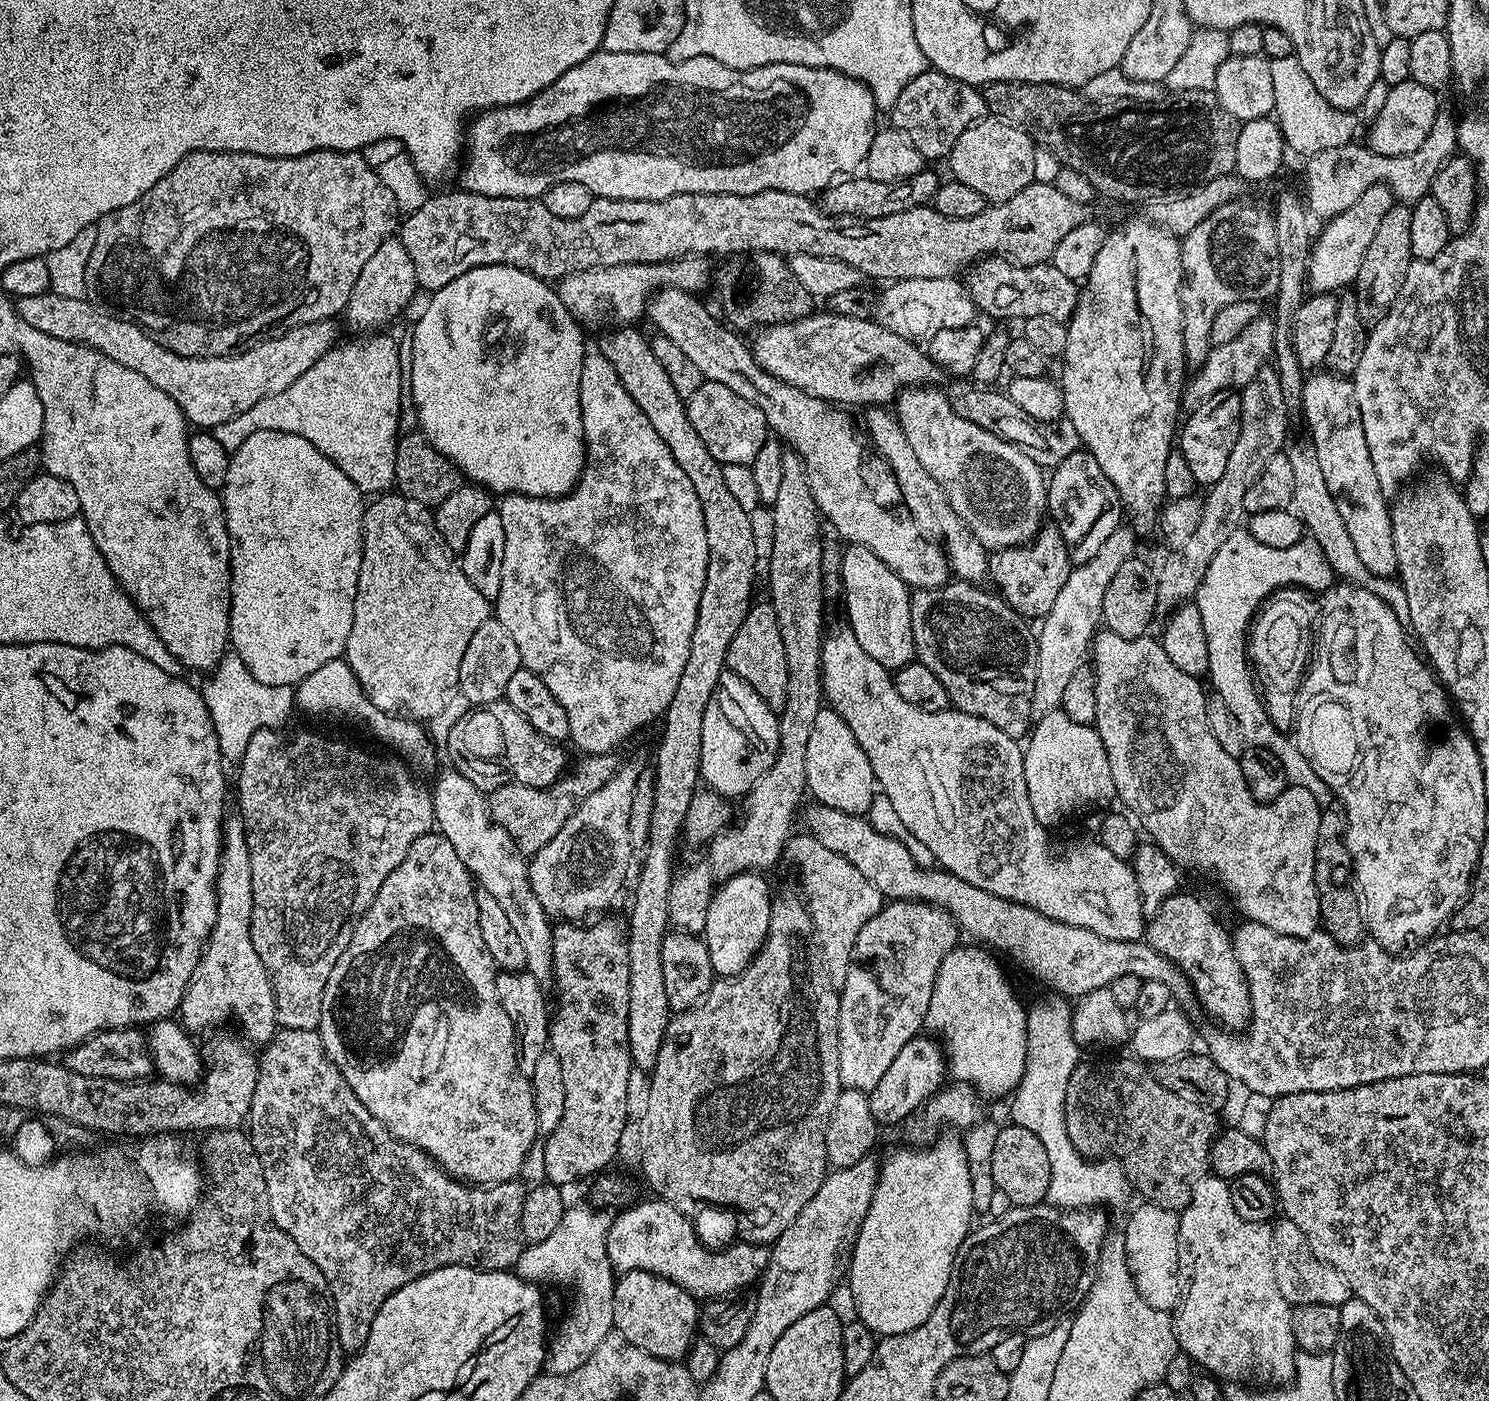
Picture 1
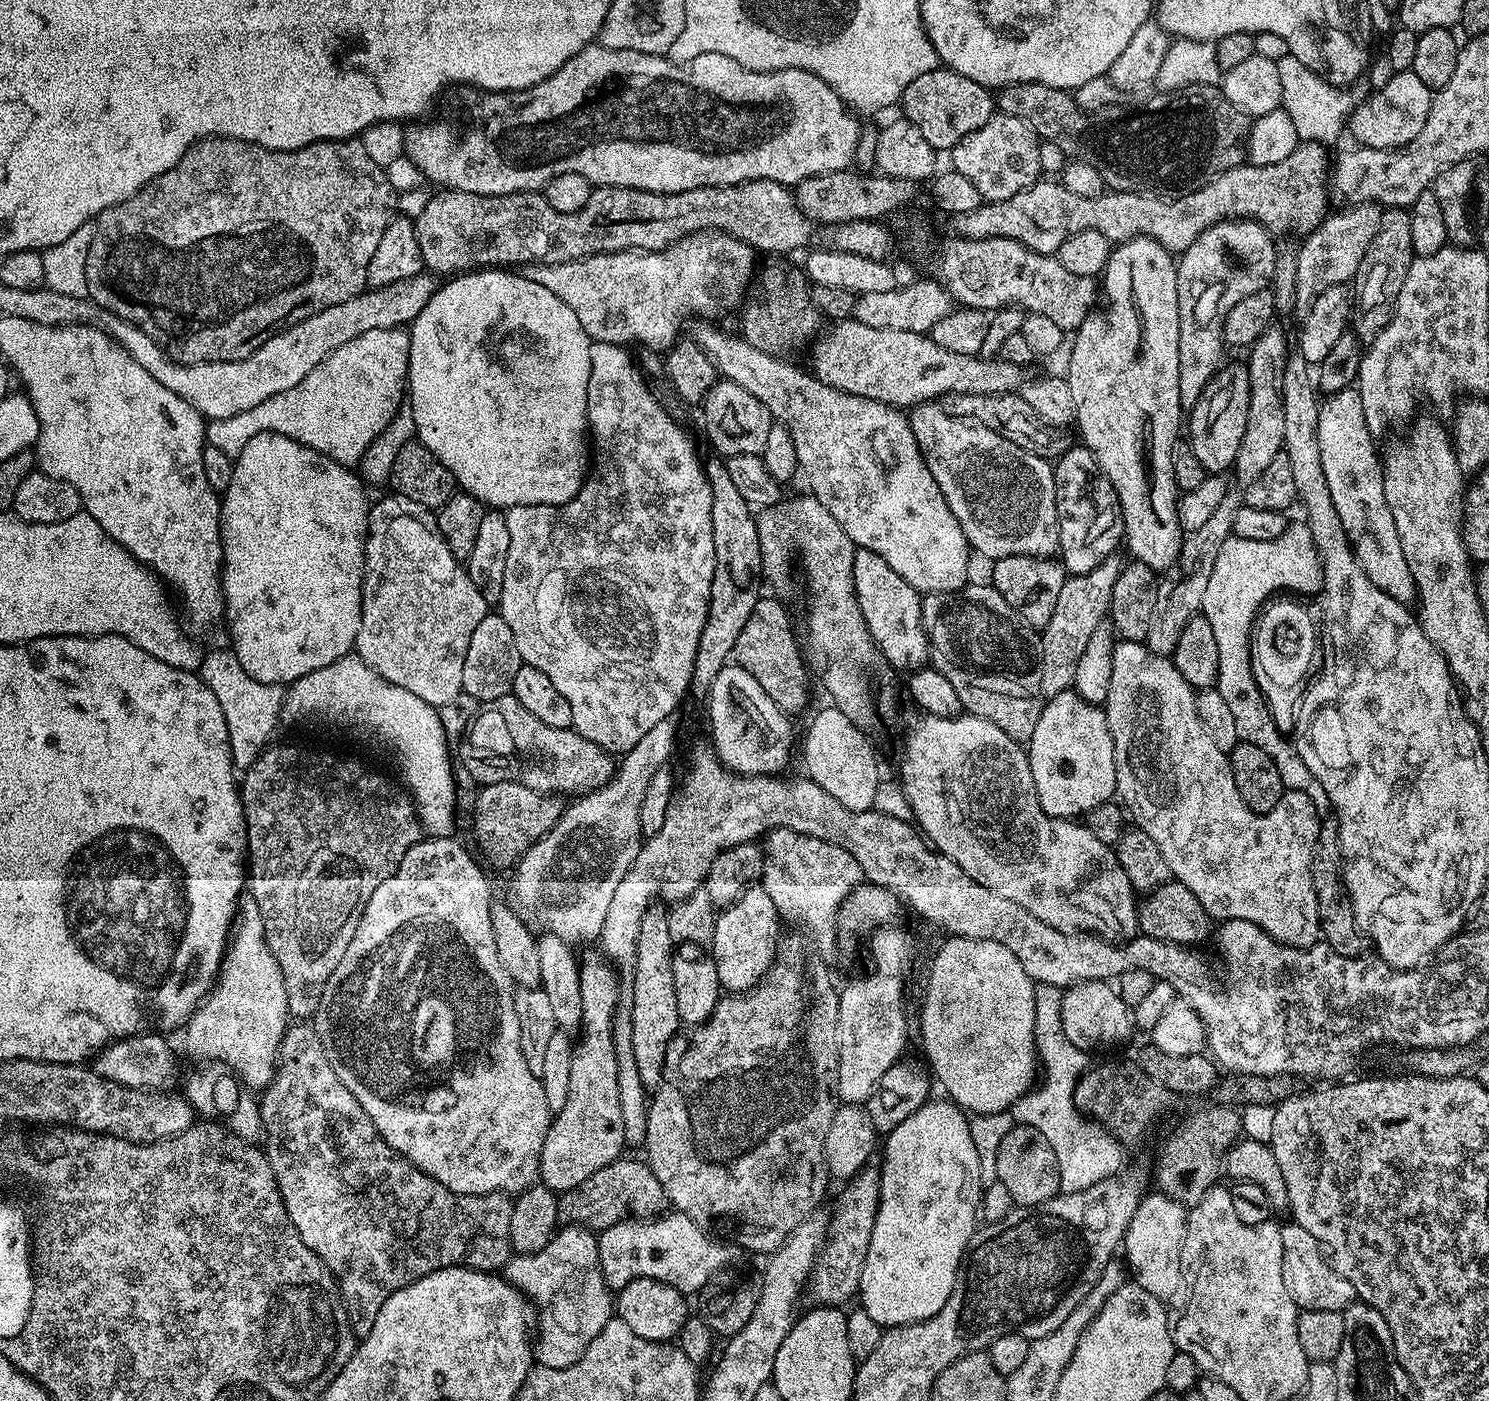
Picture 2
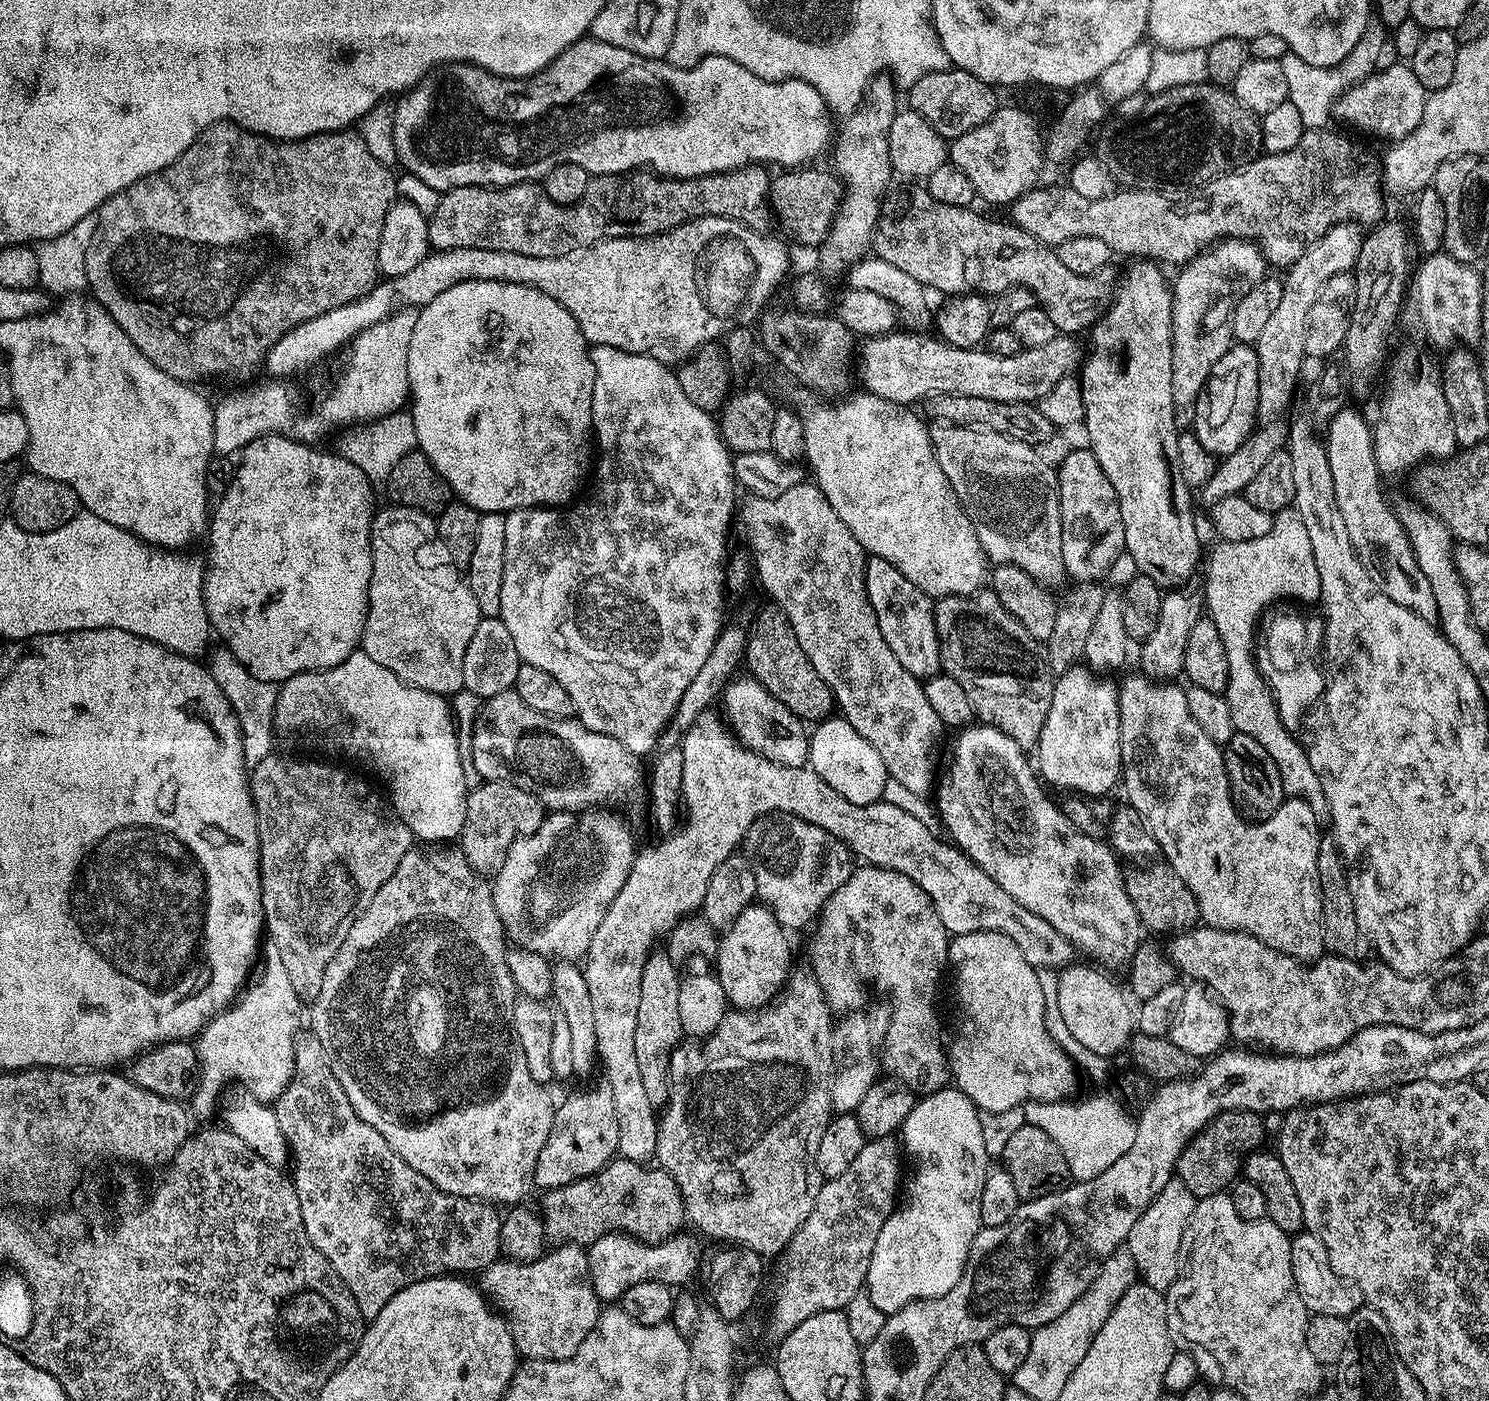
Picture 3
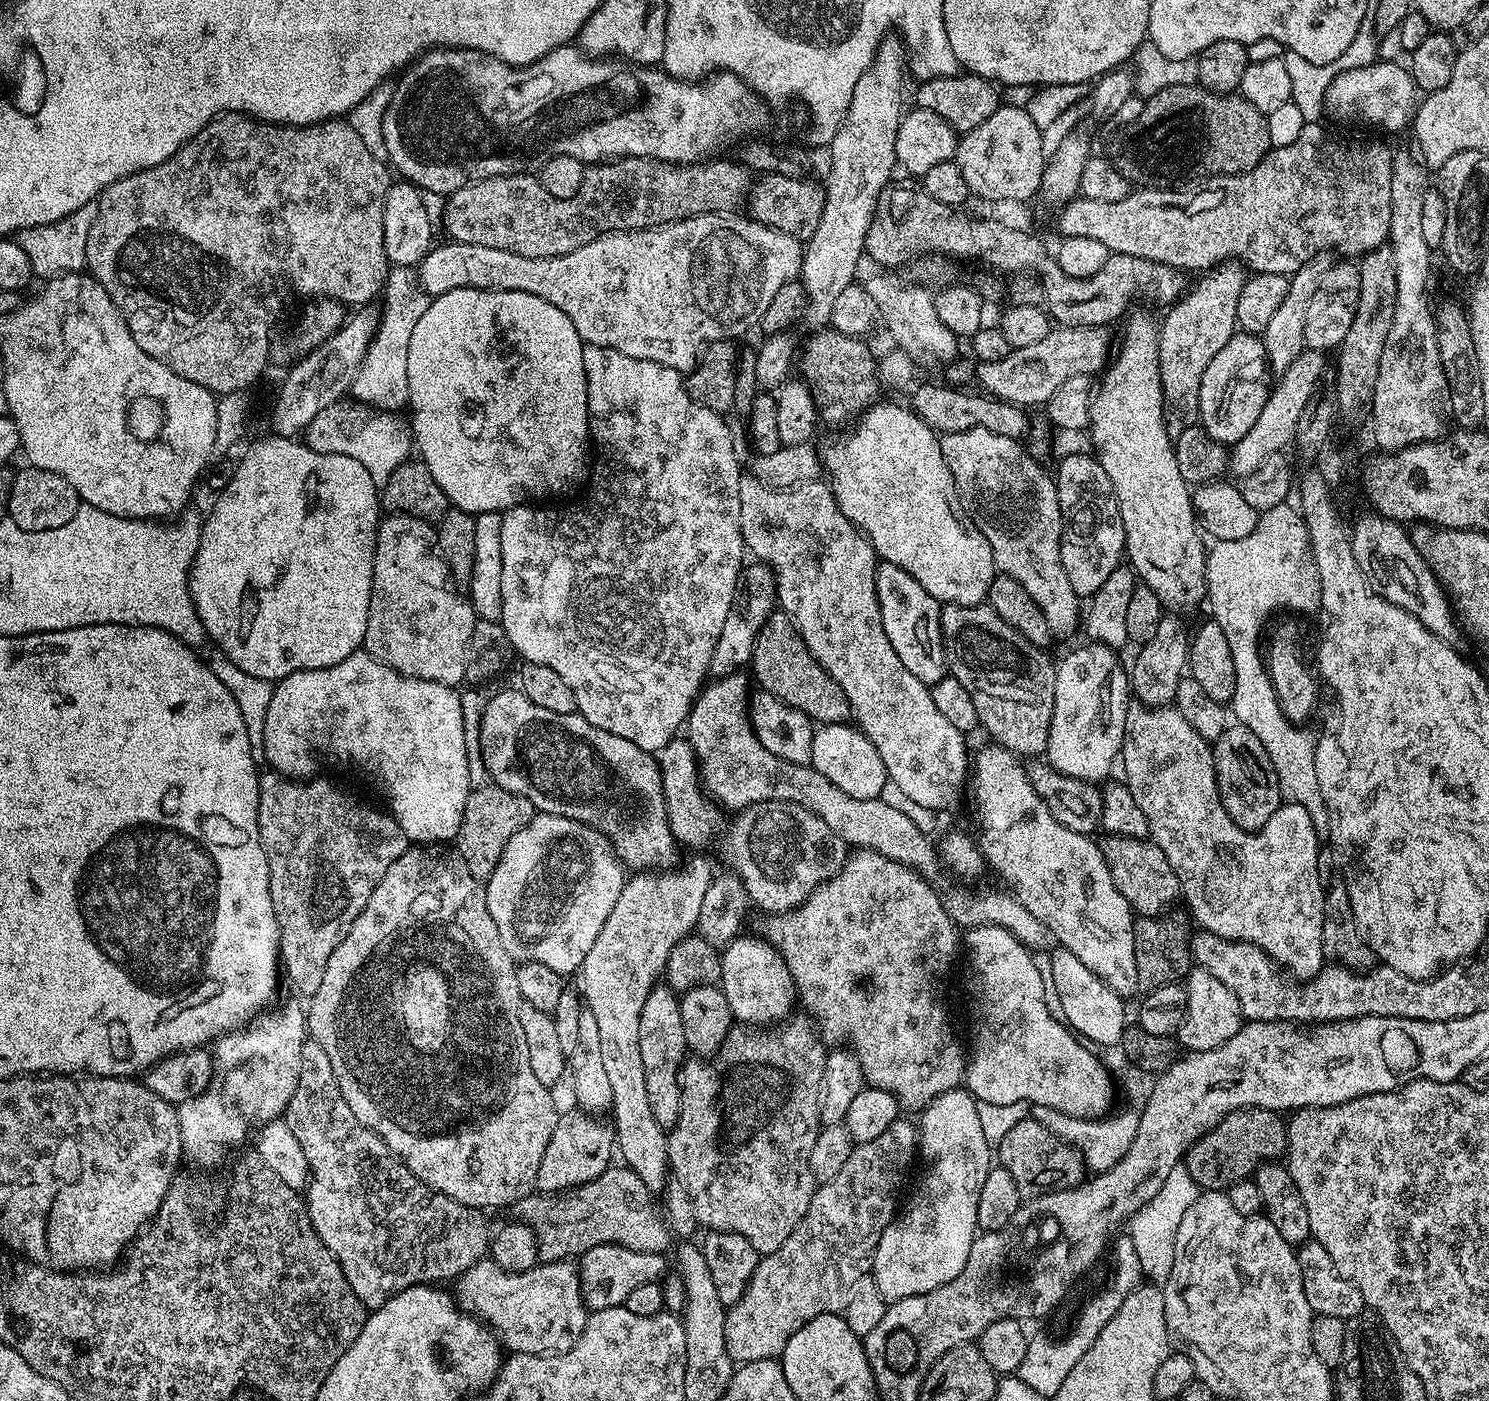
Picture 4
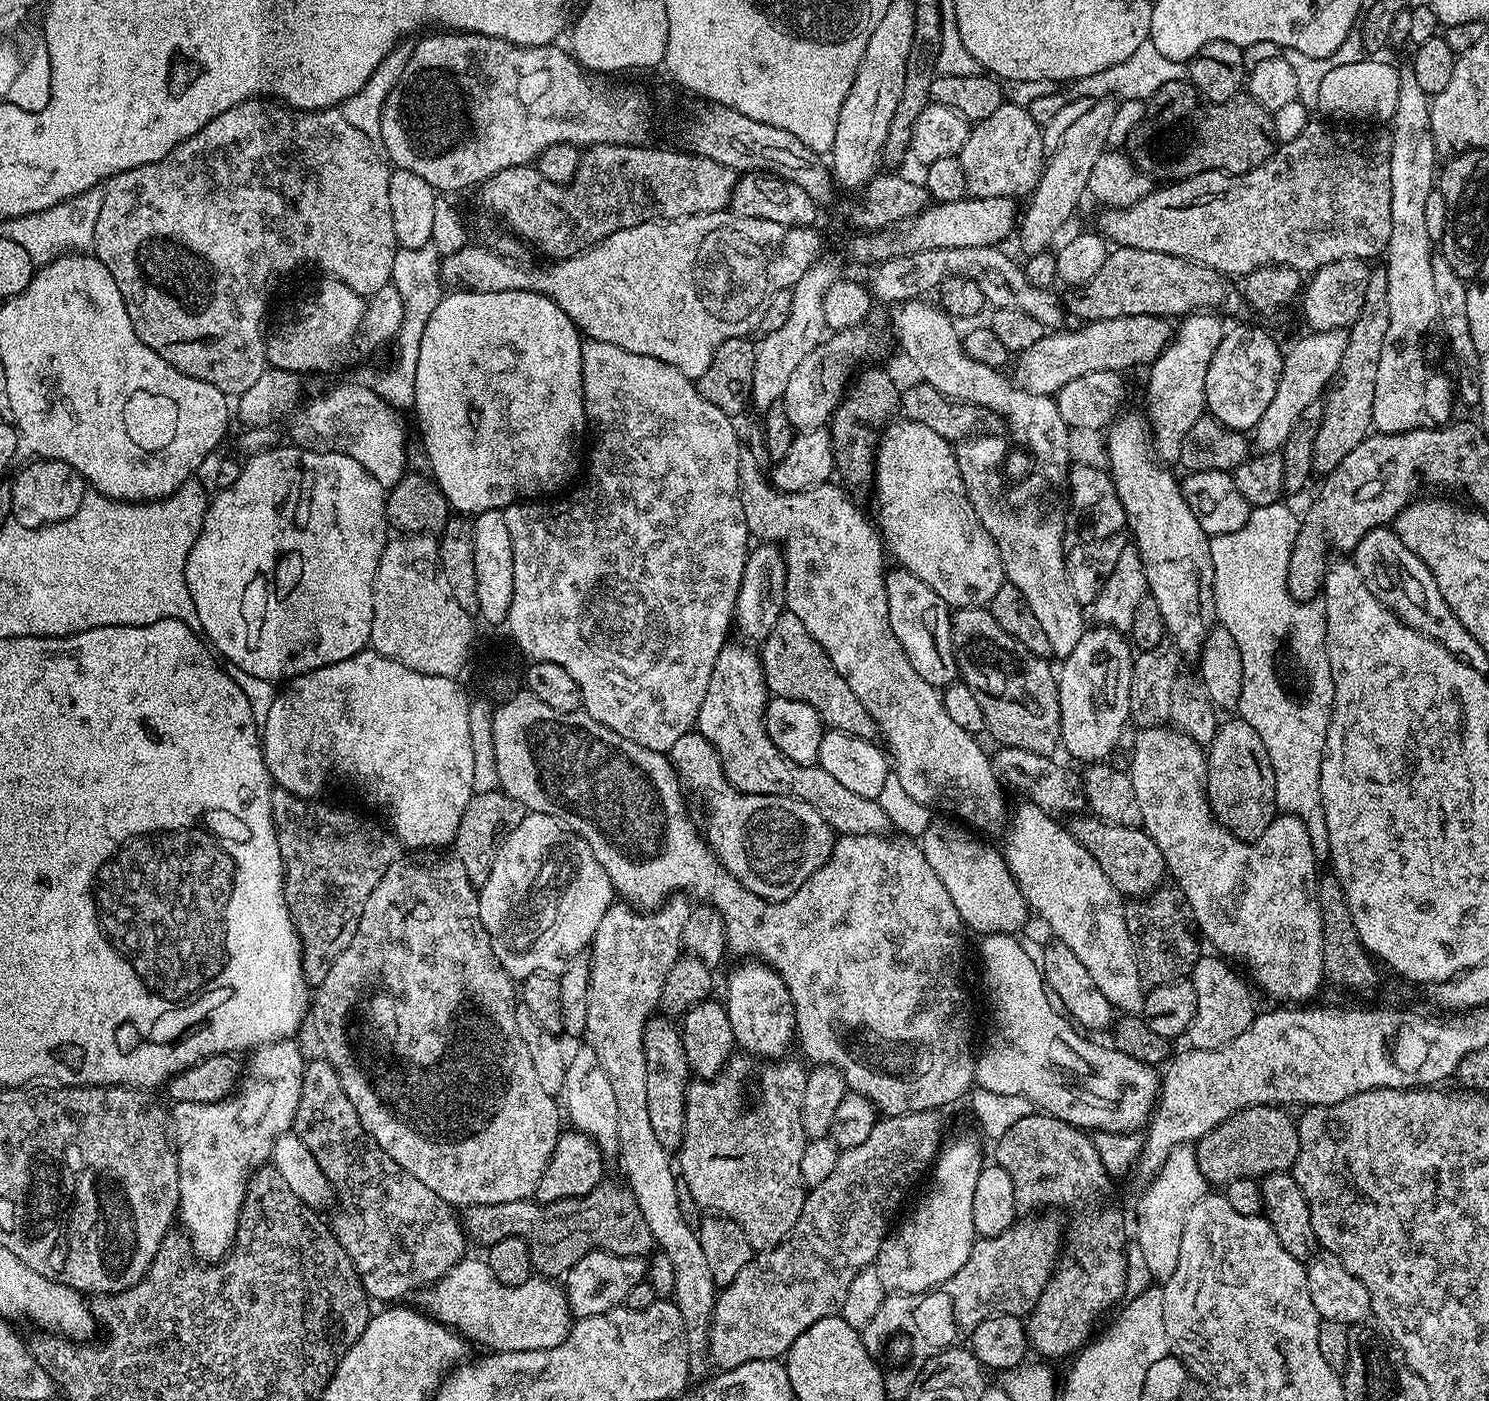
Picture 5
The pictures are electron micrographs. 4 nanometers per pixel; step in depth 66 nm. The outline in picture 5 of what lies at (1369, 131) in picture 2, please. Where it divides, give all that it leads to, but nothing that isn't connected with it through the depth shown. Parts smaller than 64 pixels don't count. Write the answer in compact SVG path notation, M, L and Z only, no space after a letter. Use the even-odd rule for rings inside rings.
M1354 58L1348 64L1336 64L1326 78L1322 78L1322 87L1318 89L1318 102L1316 108L1324 111L1328 116L1337 116L1337 121L1352 122L1348 120L1384 120L1391 121L1394 110L1398 106L1398 86L1401 75L1395 72L1390 65L1380 58Z

